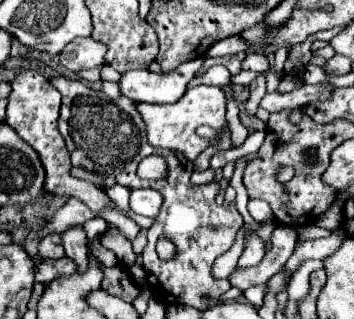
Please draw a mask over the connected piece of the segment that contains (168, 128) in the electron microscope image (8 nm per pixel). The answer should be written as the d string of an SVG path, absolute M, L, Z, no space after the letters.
M191 87L185 91L185 95L171 105L151 105L151 103L137 103L137 111L141 113L141 119L145 121L145 131L147 131L147 141L153 147L165 147L173 151L181 151L189 161L195 161L195 157L209 145L215 145L219 141L207 141L201 139L195 133L195 127L199 125L209 125L215 127L223 135L223 127L227 125L226 119L227 100L223 89L219 87Z

